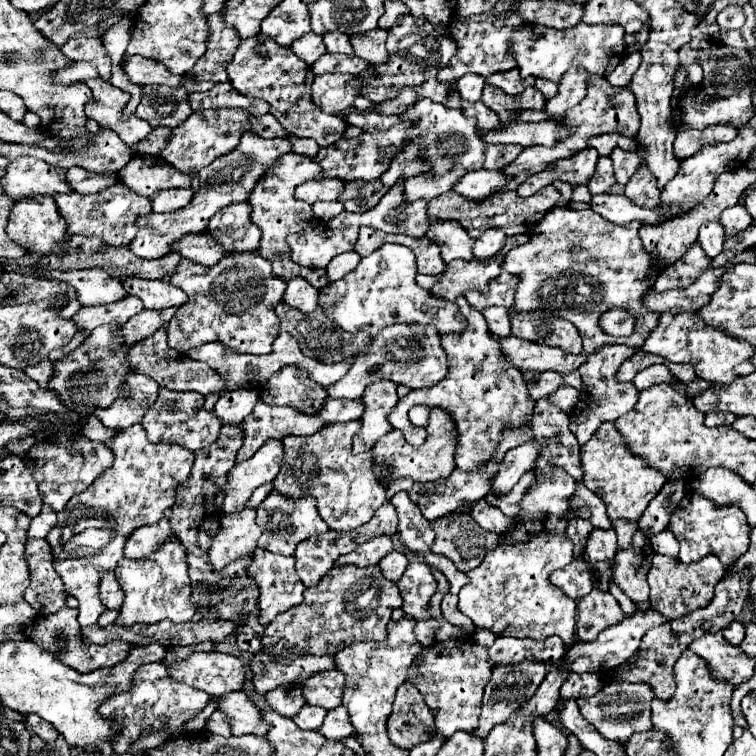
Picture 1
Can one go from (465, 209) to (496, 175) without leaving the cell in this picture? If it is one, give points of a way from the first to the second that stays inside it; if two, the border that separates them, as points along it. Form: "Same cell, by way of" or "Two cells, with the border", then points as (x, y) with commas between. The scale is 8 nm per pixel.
Two cells, with the border (451, 191), (457, 192), (459, 195), (464, 196), (464, 198), (472, 199), (476, 202), (489, 199), (493, 193), (500, 192)

